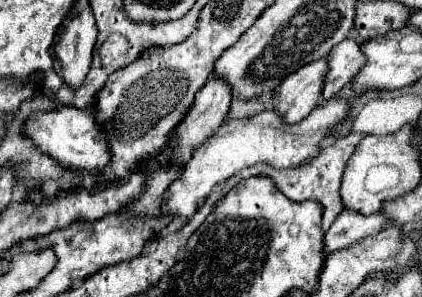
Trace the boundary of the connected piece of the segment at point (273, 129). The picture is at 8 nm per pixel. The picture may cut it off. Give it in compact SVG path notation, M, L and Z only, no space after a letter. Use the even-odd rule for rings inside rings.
M328 100L324 106L318 106L314 108L302 122L298 124L284 124L282 118L274 112L260 112L252 118L244 118L244 120L226 120L218 132L214 136L210 136L192 156L192 160L184 166L182 174L168 186L168 190L164 192L164 198L162 198L162 206L160 206L160 214L162 216L172 216L172 220L180 220L180 222L188 222L200 208L200 200L208 198L210 190L218 184L218 182L224 182L228 180L230 176L242 172L244 168L250 168L258 162L264 162L272 168L294 168L310 158L314 158L320 150L320 140L328 134L328 130L342 118L346 118L348 114L348 104L344 100Z

